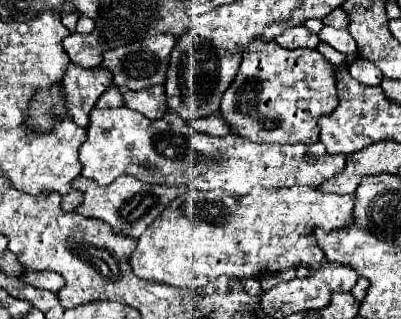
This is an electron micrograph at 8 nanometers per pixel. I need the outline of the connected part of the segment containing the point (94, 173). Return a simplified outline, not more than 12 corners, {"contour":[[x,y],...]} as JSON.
{"contour":[[91,110],[81,174],[111,184],[315,188],[321,142],[205,136],[173,110]]}

